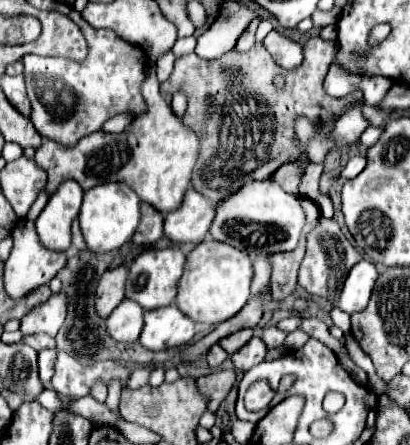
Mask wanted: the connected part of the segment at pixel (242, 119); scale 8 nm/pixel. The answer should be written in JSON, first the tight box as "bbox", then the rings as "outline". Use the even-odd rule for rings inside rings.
{"bbox":[160,36,363,202],"outline":[[[314,36],[304,44],[304,60],[300,68],[294,70],[282,70],[274,64],[262,42],[256,42],[248,52],[238,54],[230,50],[216,60],[204,60],[196,54],[180,56],[170,78],[160,84],[160,92],[172,96],[174,92],[184,90],[188,96],[184,126],[196,132],[200,140],[200,154],[192,172],[194,190],[212,202],[220,202],[242,184],[254,178],[268,178],[284,162],[296,160],[300,154],[300,146],[292,144],[296,114],[314,118],[318,136],[314,138],[314,144],[308,144],[308,156],[314,162],[324,162],[324,156],[334,146],[334,142],[328,140],[328,132],[336,118],[344,112],[346,104],[363,96],[360,90],[344,98],[334,98],[324,92],[324,76],[336,52],[336,42],[326,42],[320,36]],[[276,74],[284,76],[284,90],[274,88]]]}

